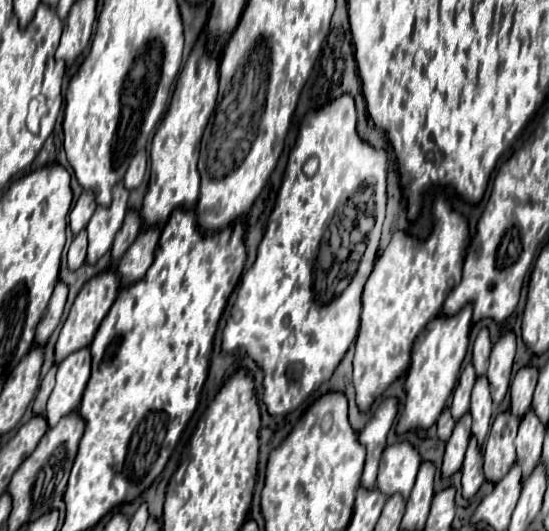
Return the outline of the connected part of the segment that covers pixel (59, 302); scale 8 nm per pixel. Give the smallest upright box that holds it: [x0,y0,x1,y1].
[35,282,67,346]

